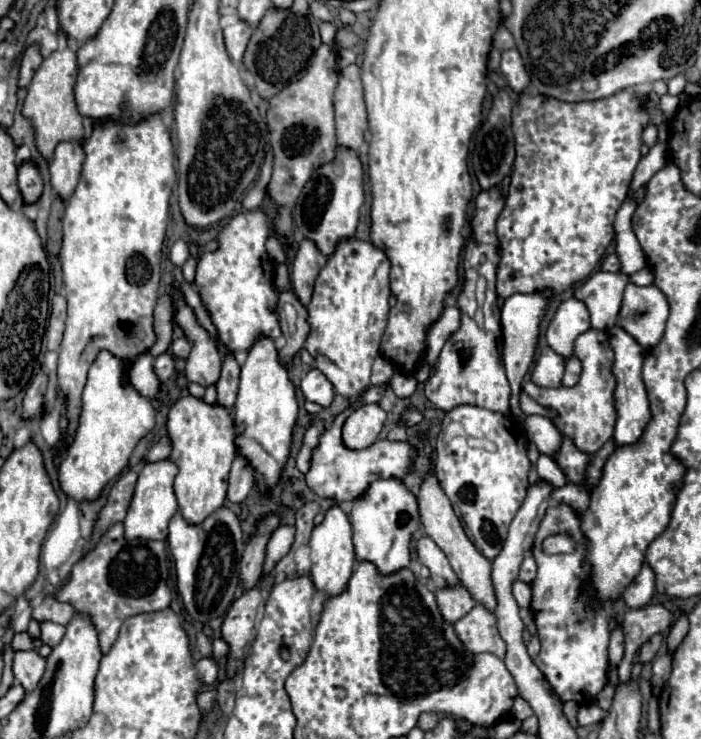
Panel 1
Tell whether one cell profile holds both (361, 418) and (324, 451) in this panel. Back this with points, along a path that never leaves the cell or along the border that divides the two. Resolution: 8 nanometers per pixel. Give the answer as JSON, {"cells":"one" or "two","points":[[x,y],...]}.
{"cells":"two","points":[[353,408],[352,414],[347,418],[343,426],[342,437],[344,445],[348,449],[353,450],[367,449],[375,440],[381,437]]}

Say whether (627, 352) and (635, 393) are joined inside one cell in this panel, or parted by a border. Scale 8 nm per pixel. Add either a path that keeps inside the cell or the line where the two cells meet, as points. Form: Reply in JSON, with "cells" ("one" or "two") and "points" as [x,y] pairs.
{"cells":"one","points":[[636,370]]}

